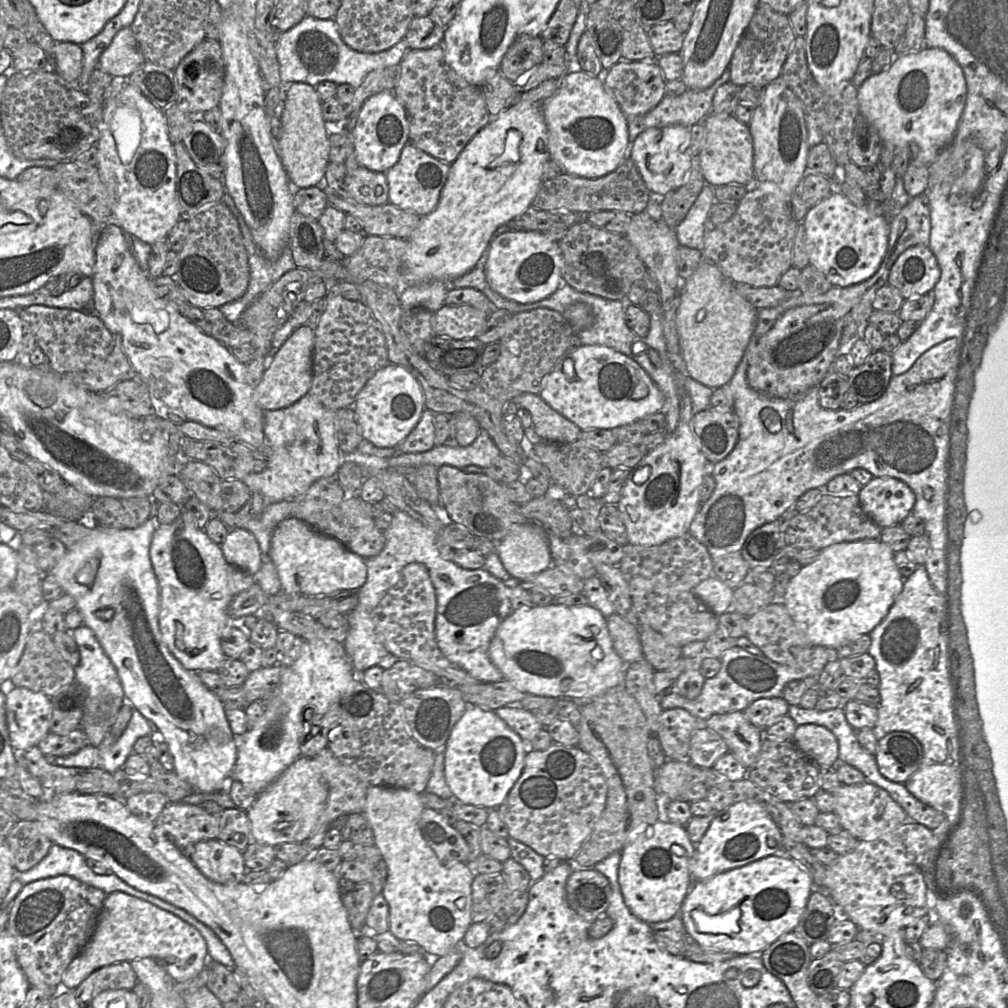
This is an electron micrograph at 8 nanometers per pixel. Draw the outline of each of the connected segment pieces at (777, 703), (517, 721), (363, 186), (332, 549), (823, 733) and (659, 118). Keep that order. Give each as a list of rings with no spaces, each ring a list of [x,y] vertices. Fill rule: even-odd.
[[[782,696],[760,698],[752,702],[743,713],[755,727],[765,731],[781,717],[788,714],[789,706]]]
[[[502,707],[494,712],[522,738],[526,745],[526,752],[532,751],[532,739],[540,730],[546,728],[534,714],[522,707]]]
[[[361,165],[346,174],[343,187],[358,202],[377,206],[389,201],[386,173],[371,171]]]
[[[293,517],[282,520],[275,527],[268,557],[276,567],[282,591],[287,594],[351,596],[367,580],[367,566],[363,558],[338,540],[317,532],[306,522]]]
[[[803,724],[796,728],[793,742],[818,767],[835,766],[838,761],[838,741],[826,727]]]
[[[727,67],[723,74],[708,88],[702,90],[688,89],[680,96],[665,95],[659,104],[646,114],[626,116],[629,135],[629,148],[637,136],[648,128],[662,128],[672,125],[692,125],[703,121],[711,113],[712,100],[717,89],[730,81]]]

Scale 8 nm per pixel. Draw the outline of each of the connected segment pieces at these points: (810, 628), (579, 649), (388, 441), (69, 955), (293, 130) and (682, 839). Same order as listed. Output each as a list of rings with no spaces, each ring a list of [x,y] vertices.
[[[880,539],[841,542],[822,549],[814,562],[791,577],[783,604],[812,645],[837,649],[861,635],[869,635],[882,622],[902,591],[904,580],[894,562],[894,552]]]
[[[539,605],[512,611],[498,626],[489,651],[490,660],[501,671],[504,679],[518,690],[536,696],[593,699],[625,680],[627,665],[616,653],[607,627],[607,618],[596,608]]]
[[[392,363],[372,375],[352,406],[363,439],[378,448],[397,448],[416,426],[424,409],[424,395],[418,381],[407,370]]]
[[[60,875],[26,884],[9,908],[6,930],[15,940],[17,962],[31,987],[62,986],[62,976],[91,938],[107,894]]]
[[[302,82],[287,85],[276,151],[295,189],[323,184],[329,163],[329,125],[323,118],[321,104],[314,86]]]
[[[658,820],[644,826],[630,839],[622,850],[619,883],[625,904],[637,918],[646,923],[657,923],[680,914],[682,903],[693,885],[691,863],[695,850],[696,845],[689,839],[686,827],[672,822]]]

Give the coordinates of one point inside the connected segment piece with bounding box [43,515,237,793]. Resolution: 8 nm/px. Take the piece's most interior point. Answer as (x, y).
(109, 573)

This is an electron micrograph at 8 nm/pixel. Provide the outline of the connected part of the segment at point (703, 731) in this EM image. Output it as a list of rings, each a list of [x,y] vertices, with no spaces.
[[[701,722],[690,739],[688,760],[692,765],[701,768],[712,768],[715,762],[729,752],[724,739]]]

